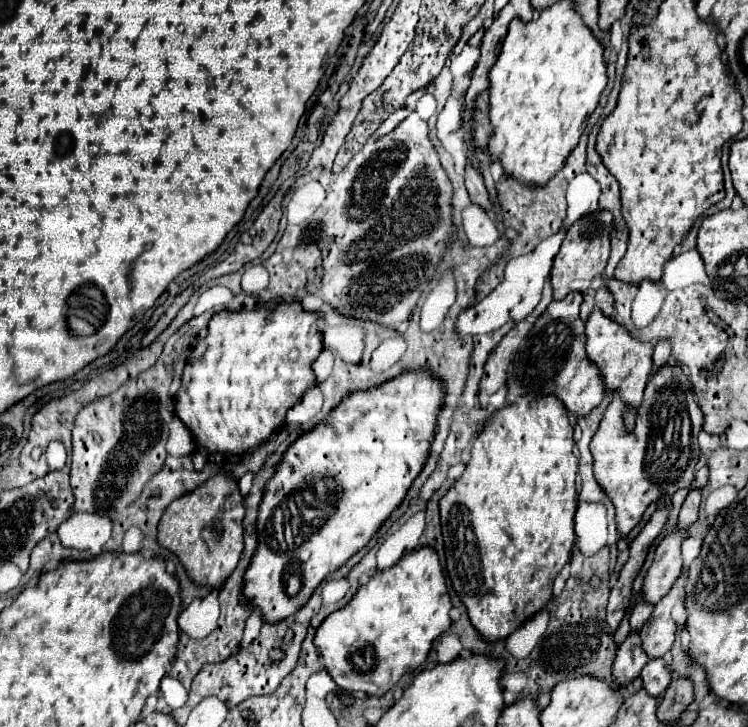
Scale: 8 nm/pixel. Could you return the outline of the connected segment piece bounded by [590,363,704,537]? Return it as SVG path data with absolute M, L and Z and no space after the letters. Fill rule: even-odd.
M680 363L664 365L648 379L644 401L636 409L634 431L628 431L624 425L626 411L628 411L628 405L624 405L624 401L620 399L610 401L610 405L604 411L604 419L600 421L600 427L590 443L592 457L594 457L594 475L616 507L616 523L618 523L620 537L628 535L640 523L650 503L654 503L660 497L668 499L674 491L692 483L696 473L696 463L698 463L698 433L702 431L702 423L704 423L704 415L698 407L688 369L680 367Z

